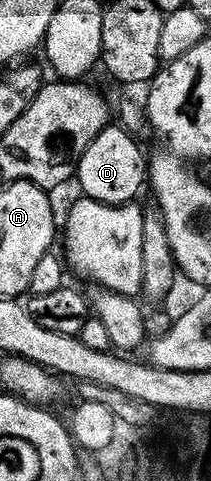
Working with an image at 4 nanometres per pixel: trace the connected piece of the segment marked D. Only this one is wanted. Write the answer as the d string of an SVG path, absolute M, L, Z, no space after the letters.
M111 123L104 127L104 131L100 131L100 135L96 135L96 139L92 139L92 143L88 143L88 151L84 151L84 155L80 155L78 167L76 170L76 181L78 177L78 185L81 196L91 197L97 201L103 201L109 205L125 205L133 202L134 197L148 181L148 157L142 154L142 149L138 146L138 137L118 123Z

